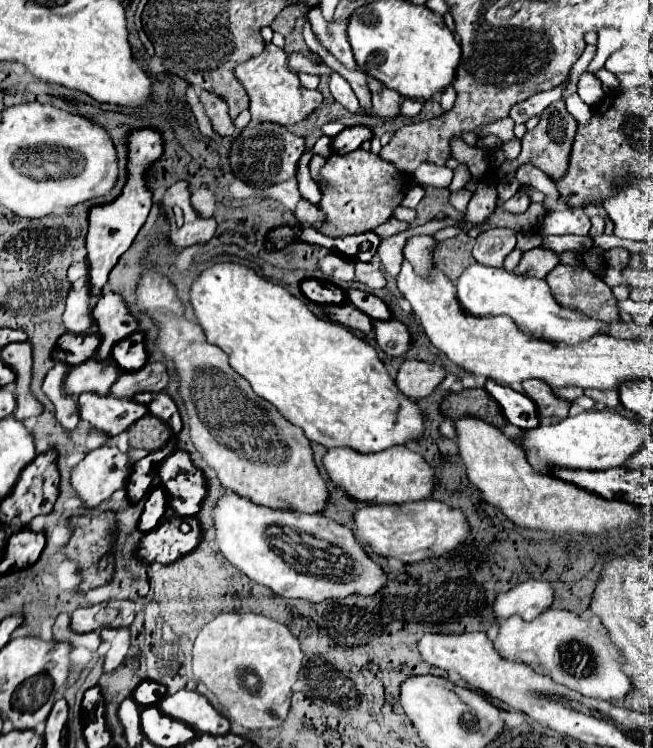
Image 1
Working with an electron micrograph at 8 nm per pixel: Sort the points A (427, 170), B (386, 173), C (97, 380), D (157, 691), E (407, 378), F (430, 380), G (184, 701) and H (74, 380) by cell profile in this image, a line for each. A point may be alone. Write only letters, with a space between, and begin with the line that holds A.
A
B
C H
D
E F
G

